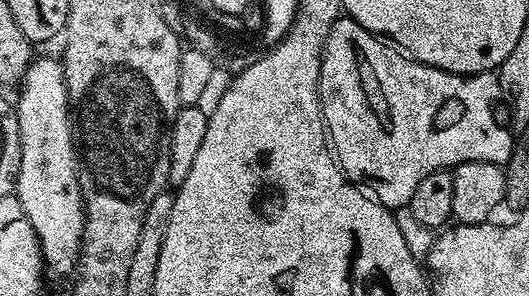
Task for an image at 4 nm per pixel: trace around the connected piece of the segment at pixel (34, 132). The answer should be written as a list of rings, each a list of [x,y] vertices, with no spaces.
[[[35,57],[30,63],[27,72],[20,81],[20,88],[18,98],[16,97],[16,109],[19,118],[19,138],[20,144],[23,148],[23,155],[20,163],[20,174],[17,184],[16,196],[20,200],[20,204],[24,208],[24,212],[28,212],[28,220],[32,224],[32,228],[36,232],[36,236],[42,245],[42,260],[47,271],[50,270],[54,274],[70,274],[73,275],[76,270],[76,263],[78,260],[78,250],[82,246],[82,229],[86,223],[86,210],[82,207],[82,189],[78,183],[78,164],[79,159],[76,157],[76,134],[72,129],[72,119],[70,116],[70,101],[66,95],[66,81],[64,80],[64,72],[62,71],[62,63],[57,57],[54,58],[40,58]]]

